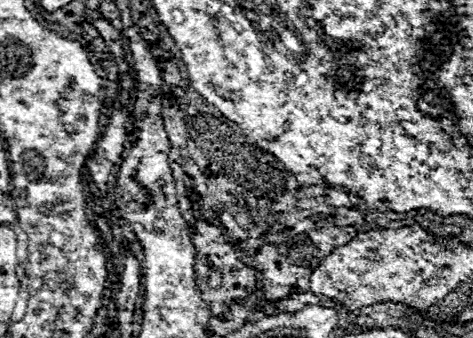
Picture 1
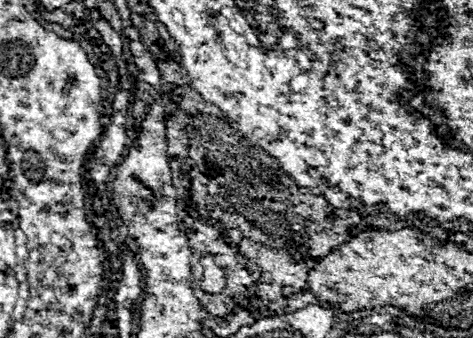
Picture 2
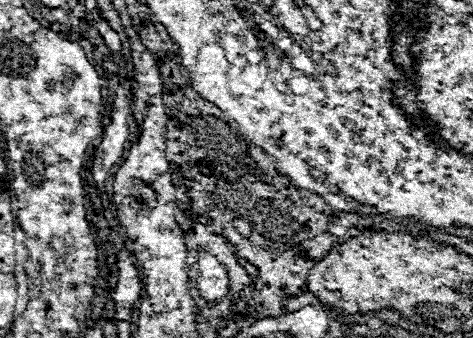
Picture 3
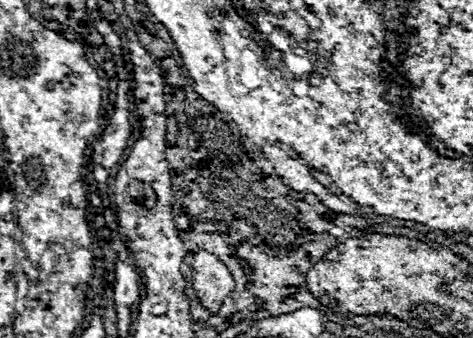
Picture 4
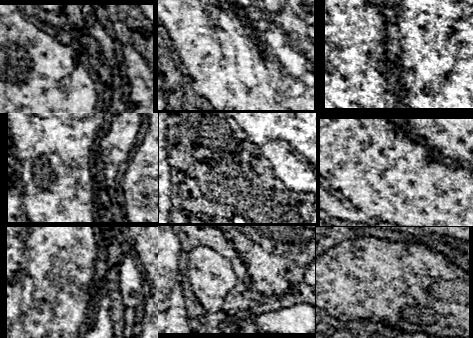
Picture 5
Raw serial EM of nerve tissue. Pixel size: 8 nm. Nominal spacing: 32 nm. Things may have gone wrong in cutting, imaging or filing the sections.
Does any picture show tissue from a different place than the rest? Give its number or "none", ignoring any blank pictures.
none

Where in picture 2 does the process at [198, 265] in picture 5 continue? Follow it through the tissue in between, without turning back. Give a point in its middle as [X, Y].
[214, 278]

